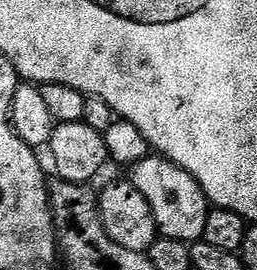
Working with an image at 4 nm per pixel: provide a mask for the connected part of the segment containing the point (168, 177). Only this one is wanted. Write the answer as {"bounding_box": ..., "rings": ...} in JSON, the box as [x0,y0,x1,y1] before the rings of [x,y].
{"bounding_box":[131,153,211,245],"rings":[[[151,153],[143,161],[131,168],[131,182],[153,210],[157,230],[164,238],[178,239],[190,245],[203,240],[203,229],[207,229],[207,213],[211,204],[206,199],[203,189],[182,167],[175,166],[170,159]]]}

